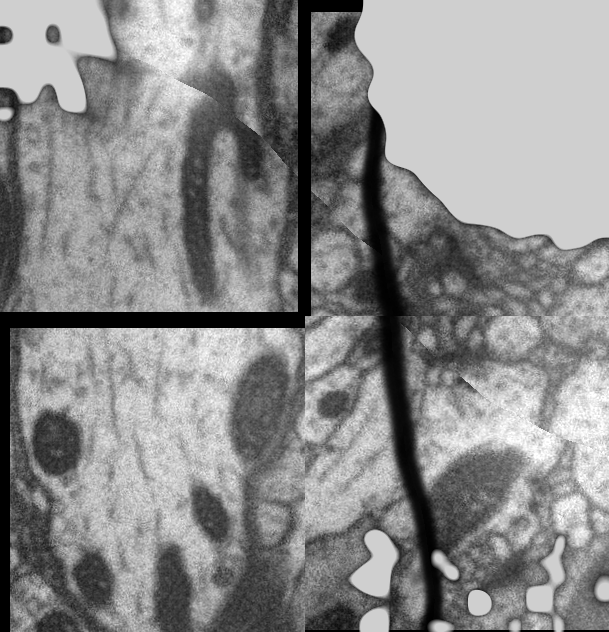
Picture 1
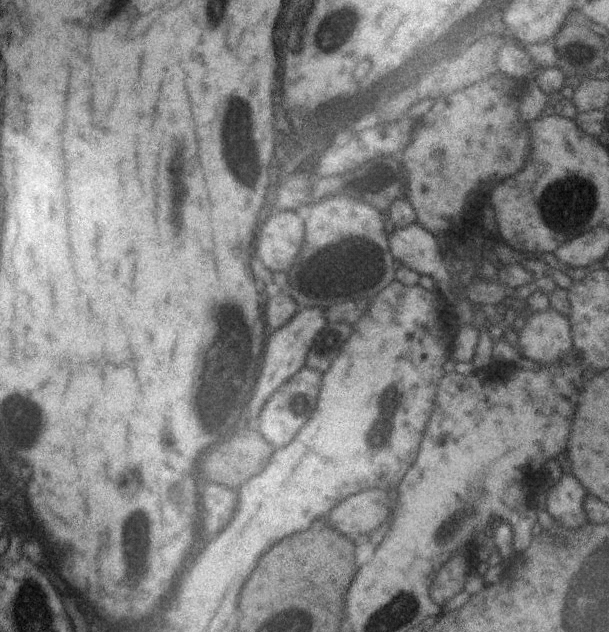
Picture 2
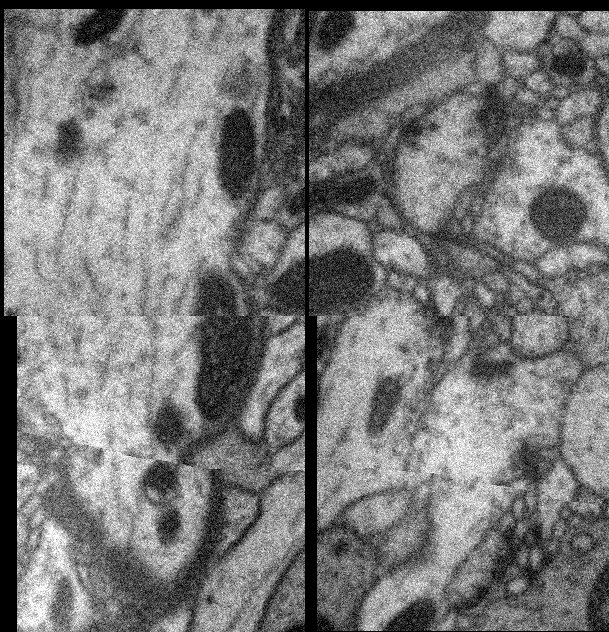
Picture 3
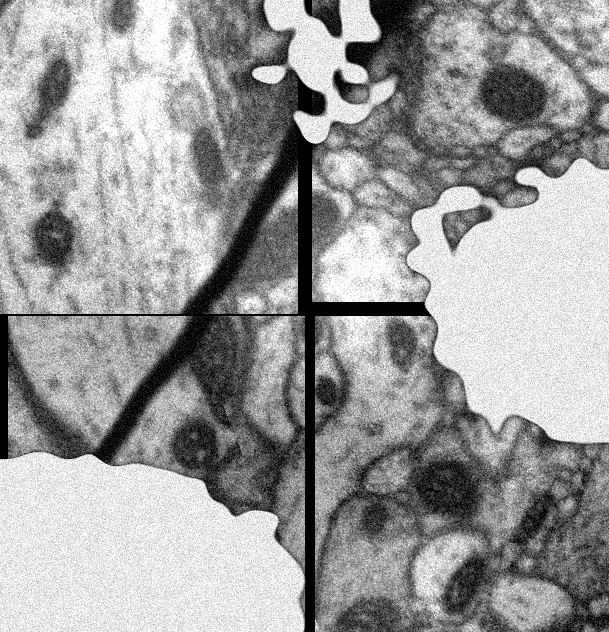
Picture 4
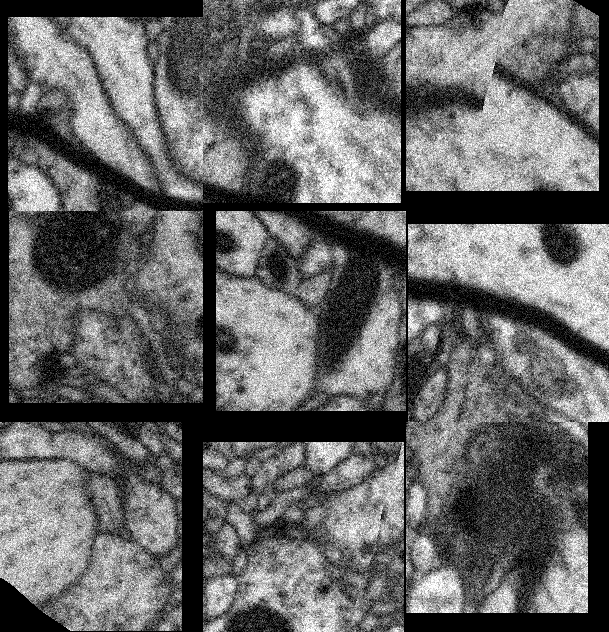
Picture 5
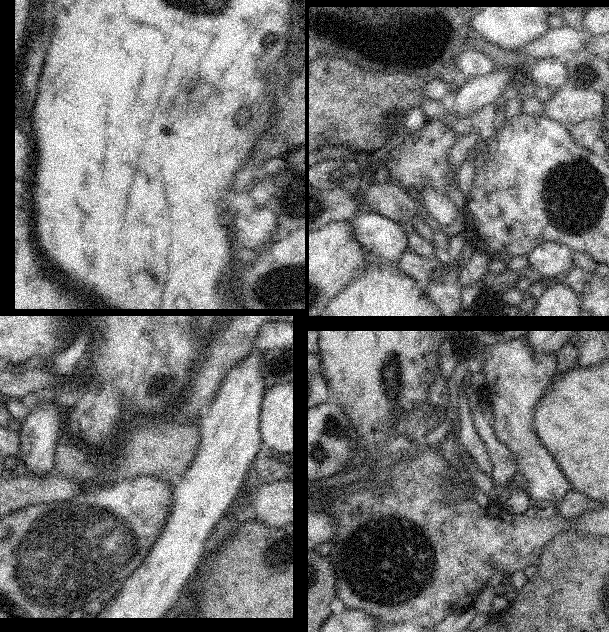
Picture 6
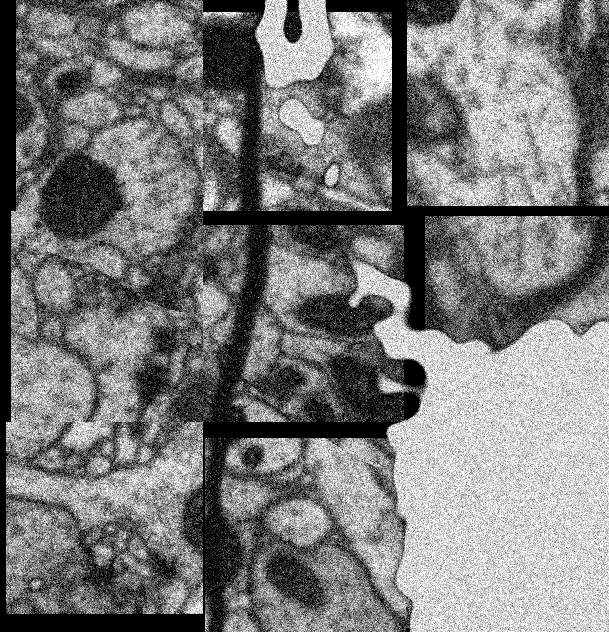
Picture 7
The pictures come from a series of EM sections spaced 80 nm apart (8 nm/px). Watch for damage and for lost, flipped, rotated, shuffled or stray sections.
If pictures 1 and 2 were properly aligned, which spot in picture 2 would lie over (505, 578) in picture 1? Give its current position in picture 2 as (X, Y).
(511, 571)

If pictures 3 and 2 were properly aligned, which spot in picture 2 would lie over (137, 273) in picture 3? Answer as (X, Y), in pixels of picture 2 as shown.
(147, 266)

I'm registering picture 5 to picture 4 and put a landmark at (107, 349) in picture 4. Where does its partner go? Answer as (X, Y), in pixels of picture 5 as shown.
(445, 180)

